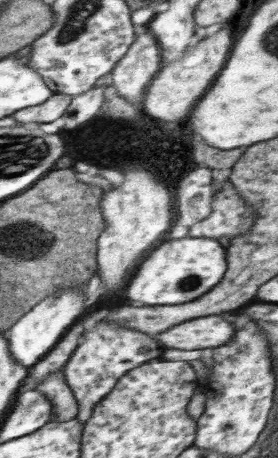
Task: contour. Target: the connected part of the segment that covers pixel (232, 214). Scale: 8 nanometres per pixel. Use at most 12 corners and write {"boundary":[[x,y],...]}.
{"boundary":[[226,183],[187,235],[215,240],[250,231],[246,203]]}

